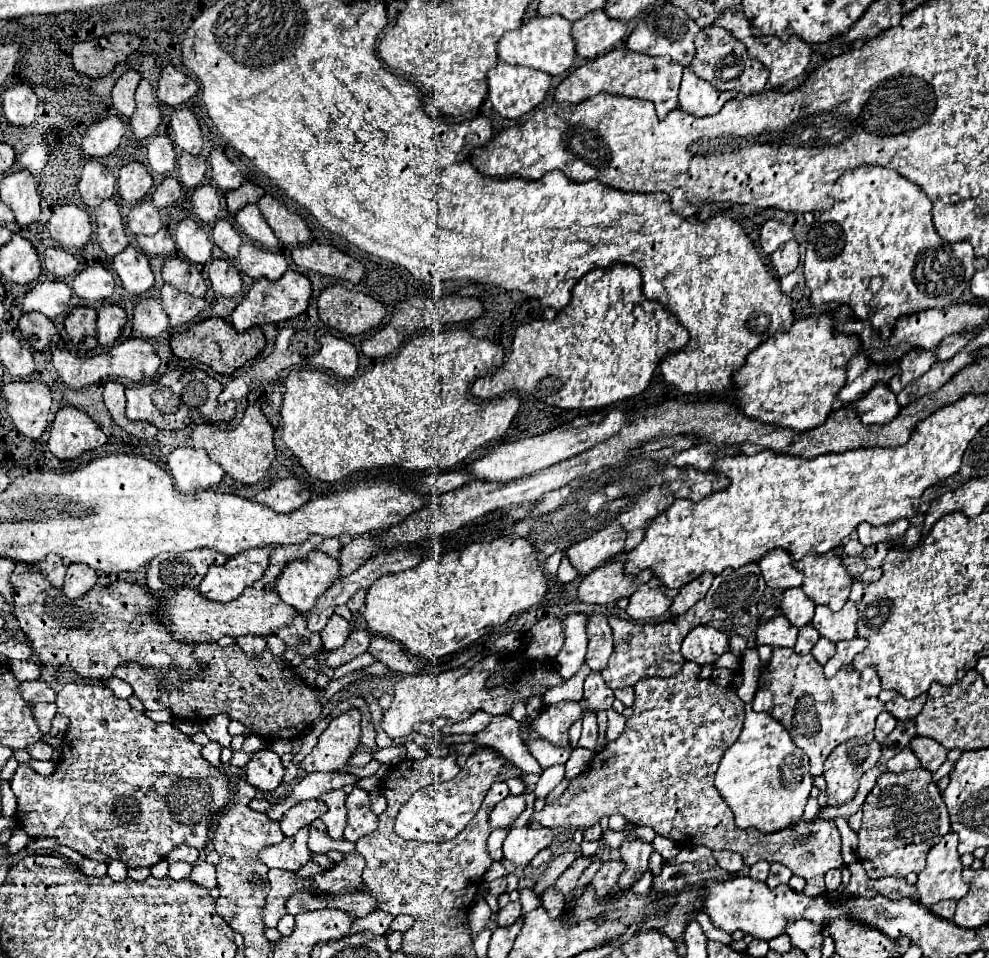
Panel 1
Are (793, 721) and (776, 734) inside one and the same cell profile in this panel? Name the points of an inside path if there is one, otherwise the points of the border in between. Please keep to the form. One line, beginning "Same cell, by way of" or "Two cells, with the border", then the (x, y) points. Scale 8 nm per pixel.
Two cells, with the border (753, 702), (752, 709), (754, 711), (771, 715), (788, 730), (794, 745), (808, 756), (810, 771), (813, 777)

